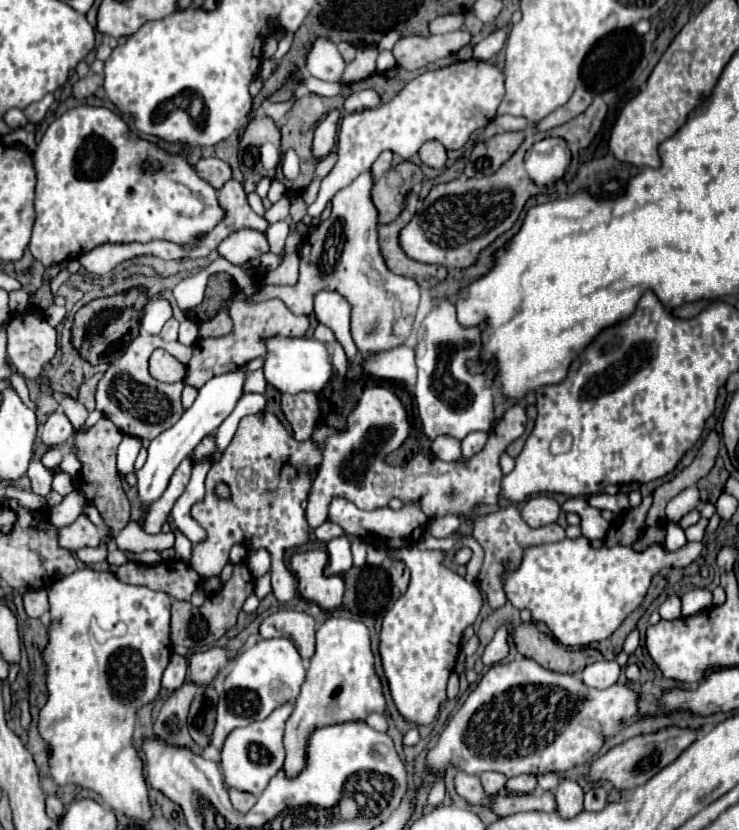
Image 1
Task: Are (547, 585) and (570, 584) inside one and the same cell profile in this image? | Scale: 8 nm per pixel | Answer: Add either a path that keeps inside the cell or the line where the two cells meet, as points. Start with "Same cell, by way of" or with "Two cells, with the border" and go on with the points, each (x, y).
Same cell, by way of (558, 585)

